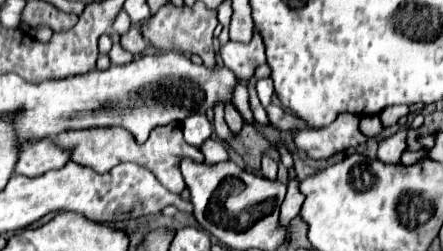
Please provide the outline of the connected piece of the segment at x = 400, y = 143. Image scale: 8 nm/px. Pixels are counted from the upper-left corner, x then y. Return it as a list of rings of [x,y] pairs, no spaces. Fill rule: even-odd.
[[[402,127],[396,135],[384,139],[378,147],[378,159],[384,161],[384,163],[392,163],[392,165],[398,165],[400,159],[402,159],[402,153],[408,149],[406,145],[406,129]]]

